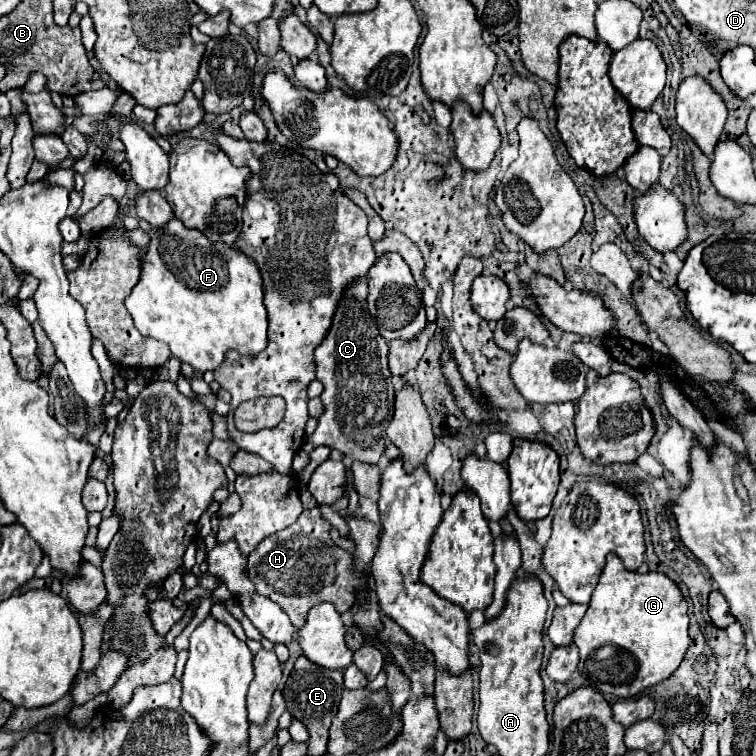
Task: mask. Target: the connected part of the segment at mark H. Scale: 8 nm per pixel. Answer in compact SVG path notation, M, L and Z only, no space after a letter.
M319 508L305 510L293 526L265 538L251 552L249 576L255 590L277 602L297 628L305 624L307 612L319 602L335 604L341 614L351 610L357 602L363 574L351 572L351 554L339 548L329 532L331 524L323 518Z

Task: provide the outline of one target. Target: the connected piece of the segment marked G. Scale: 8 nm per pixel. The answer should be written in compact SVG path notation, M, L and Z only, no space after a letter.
M609 554L599 584L591 596L589 608L579 628L575 628L573 642L581 654L579 672L587 680L587 684L597 692L613 694L619 698L631 698L643 692L645 688L667 680L677 670L689 646L687 626L689 626L687 602L679 586L671 578L667 578L663 572L647 572L647 574L629 572L615 554Z

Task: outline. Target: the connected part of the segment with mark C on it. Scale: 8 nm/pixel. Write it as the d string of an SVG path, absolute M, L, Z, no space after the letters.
M367 276L351 284L339 300L333 326L315 350L317 380L325 386L321 400L325 406L317 430L307 436L301 449L311 453L317 446L337 448L349 460L377 464L387 442L387 424L393 416L395 388L387 368L387 342L379 336L375 320L367 310Z

